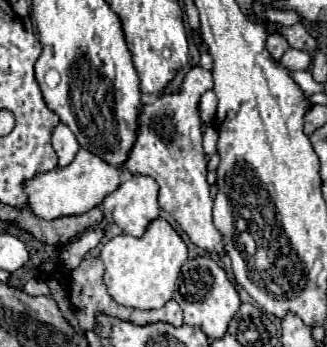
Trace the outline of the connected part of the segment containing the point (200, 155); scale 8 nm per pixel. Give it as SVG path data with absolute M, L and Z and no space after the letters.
M199 66L185 74L177 94L163 94L153 104L145 104L139 116L141 132L123 170L151 176L159 184L159 206L173 216L195 246L223 260L227 256L227 244L225 236L213 224L213 198L207 184L207 156L201 146L203 130L197 110L199 98L207 90L213 90L213 78L209 70Z

